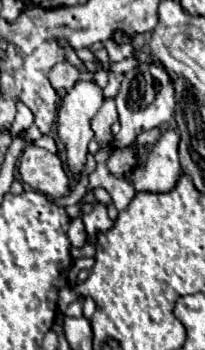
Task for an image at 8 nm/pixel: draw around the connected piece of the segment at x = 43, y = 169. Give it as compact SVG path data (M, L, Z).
M36 145L24 147L18 171L24 183L36 191L42 191L44 195L64 197L70 191L70 179L58 155Z

